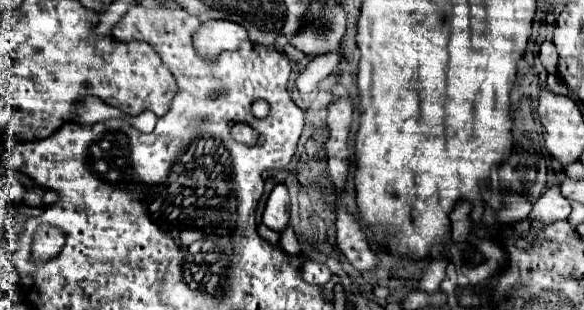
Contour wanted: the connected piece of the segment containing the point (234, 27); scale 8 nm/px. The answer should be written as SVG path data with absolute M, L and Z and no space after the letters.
M225 19L205 21L193 35L195 49L207 59L215 59L221 51L237 51L243 41L247 41L247 29Z

